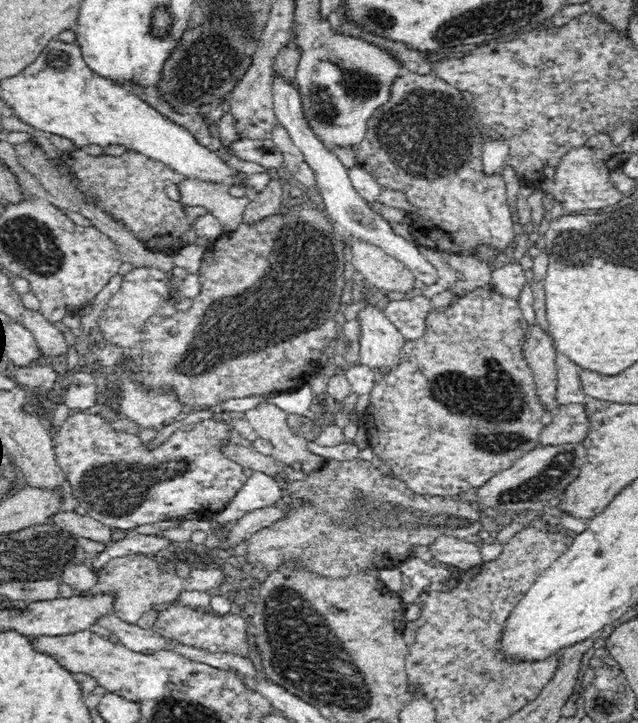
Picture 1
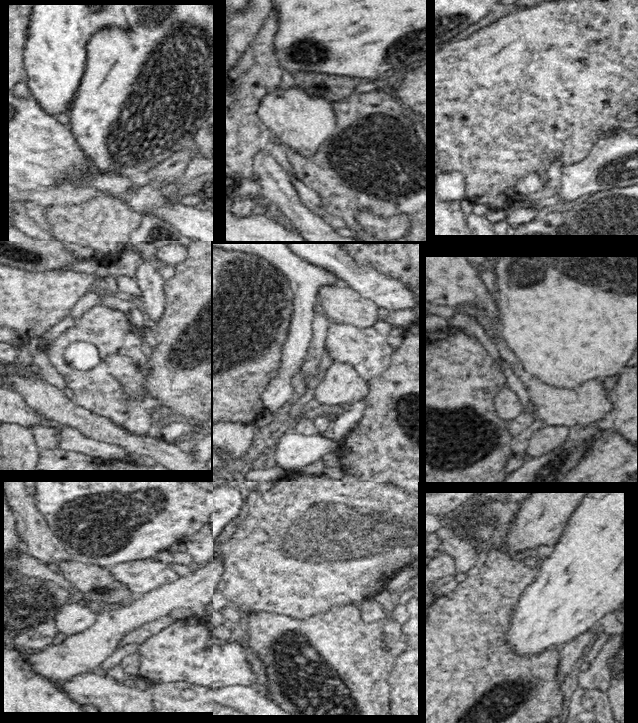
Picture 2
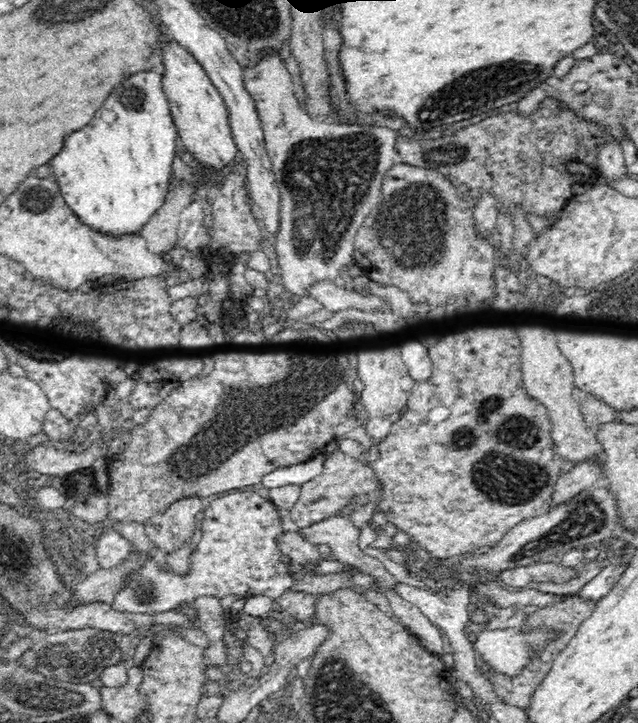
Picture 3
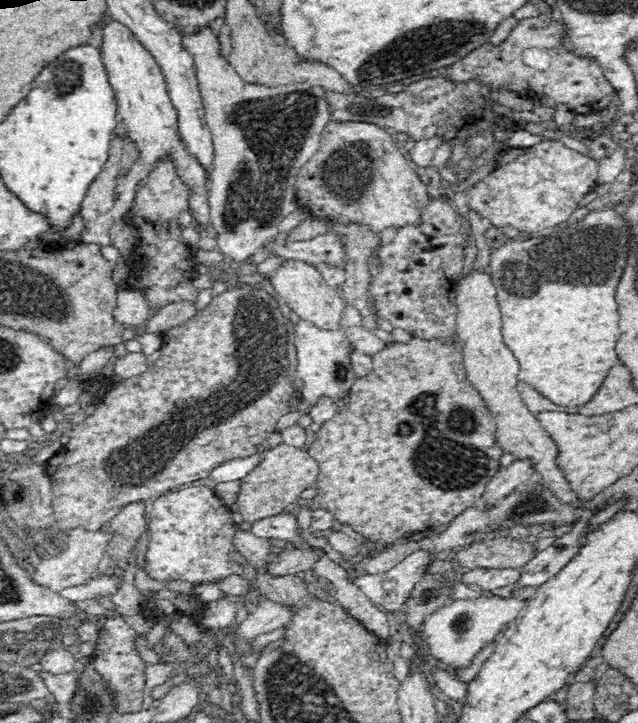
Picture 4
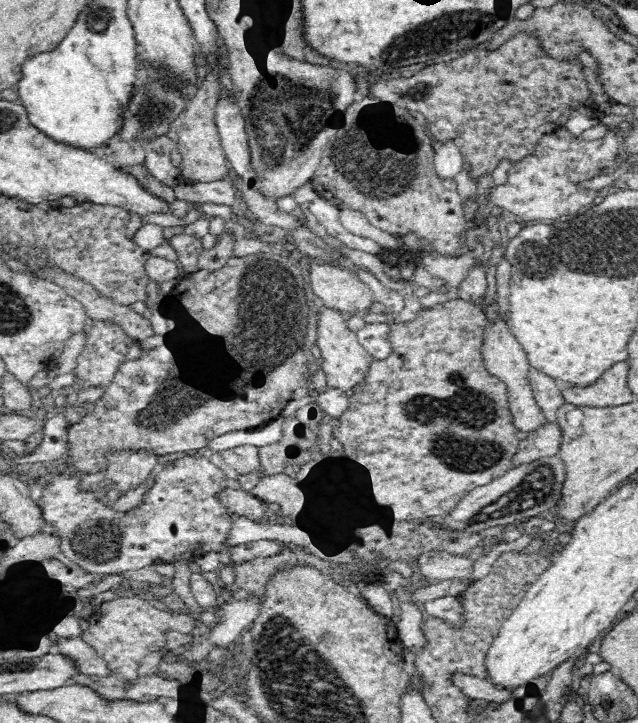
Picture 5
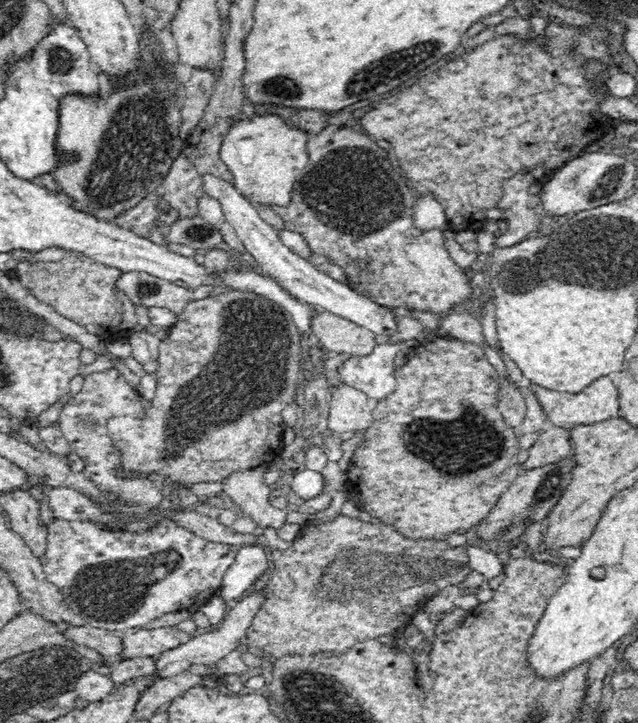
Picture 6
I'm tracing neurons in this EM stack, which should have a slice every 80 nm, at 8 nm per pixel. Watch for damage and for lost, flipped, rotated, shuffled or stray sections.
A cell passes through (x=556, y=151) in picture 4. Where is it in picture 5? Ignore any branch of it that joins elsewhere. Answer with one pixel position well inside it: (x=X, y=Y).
(x=549, y=184)

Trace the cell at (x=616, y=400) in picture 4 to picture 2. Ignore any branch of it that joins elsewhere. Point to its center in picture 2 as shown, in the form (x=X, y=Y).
(x=584, y=407)

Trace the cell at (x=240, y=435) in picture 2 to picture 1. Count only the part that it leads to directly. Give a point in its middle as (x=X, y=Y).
(x=270, y=423)

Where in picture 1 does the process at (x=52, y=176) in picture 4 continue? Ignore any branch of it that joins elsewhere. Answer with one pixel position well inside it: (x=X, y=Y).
(x=116, y=32)

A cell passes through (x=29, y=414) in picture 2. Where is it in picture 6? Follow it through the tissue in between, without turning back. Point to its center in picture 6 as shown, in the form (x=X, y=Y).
(x=0, y=475)

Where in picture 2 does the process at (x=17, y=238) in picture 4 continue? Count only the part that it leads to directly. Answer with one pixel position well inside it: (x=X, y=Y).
(x=22, y=147)

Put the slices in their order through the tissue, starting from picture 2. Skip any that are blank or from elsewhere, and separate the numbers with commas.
2, 6, 1, 5, 3, 4

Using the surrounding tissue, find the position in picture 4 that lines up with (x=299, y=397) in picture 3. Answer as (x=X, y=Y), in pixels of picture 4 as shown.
(x=240, y=391)

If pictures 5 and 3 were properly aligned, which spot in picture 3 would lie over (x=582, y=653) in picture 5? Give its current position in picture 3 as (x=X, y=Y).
(x=634, y=688)

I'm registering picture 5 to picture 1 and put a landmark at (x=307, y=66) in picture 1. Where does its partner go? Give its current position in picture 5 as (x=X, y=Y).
(x=251, y=100)

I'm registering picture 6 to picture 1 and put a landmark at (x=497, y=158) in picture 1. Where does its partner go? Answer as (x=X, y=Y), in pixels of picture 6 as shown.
(x=432, y=202)

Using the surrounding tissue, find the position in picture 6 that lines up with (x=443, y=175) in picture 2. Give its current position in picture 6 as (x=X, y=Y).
(x=417, y=209)

